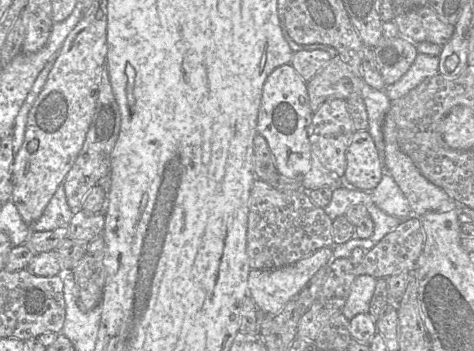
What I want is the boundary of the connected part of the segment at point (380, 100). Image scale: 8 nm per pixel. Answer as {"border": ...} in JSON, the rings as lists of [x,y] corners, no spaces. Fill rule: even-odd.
{"border":[[[363,84],[360,94],[368,114],[369,125],[367,130],[383,158],[384,136],[382,126],[385,116],[391,108],[392,101],[383,90],[374,89],[368,84]]]}

